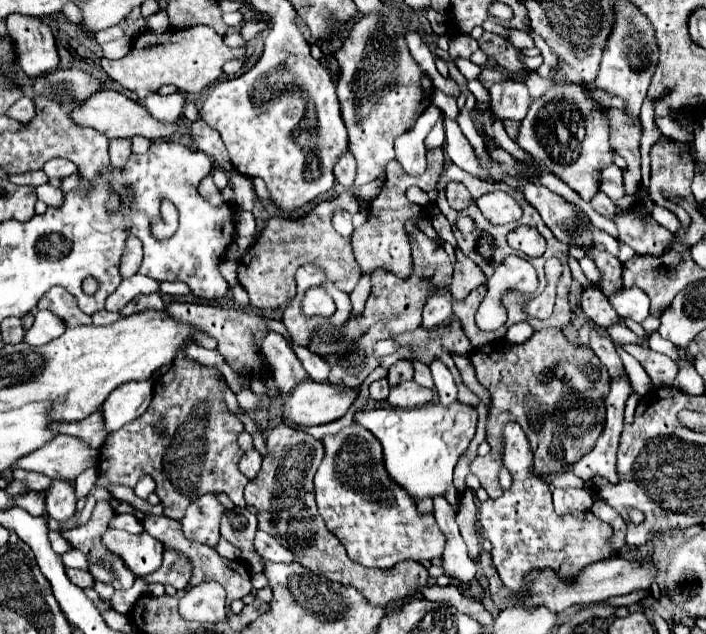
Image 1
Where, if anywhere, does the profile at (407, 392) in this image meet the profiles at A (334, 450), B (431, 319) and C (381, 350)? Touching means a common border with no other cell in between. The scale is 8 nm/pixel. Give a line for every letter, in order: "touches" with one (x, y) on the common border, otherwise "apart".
A: apart
B: apart
C: apart

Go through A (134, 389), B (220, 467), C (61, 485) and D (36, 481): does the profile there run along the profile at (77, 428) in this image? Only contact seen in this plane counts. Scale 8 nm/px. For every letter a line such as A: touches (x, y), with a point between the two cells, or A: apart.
A: touches (103, 422)
B: touches (103, 442)
C: apart
D: apart

